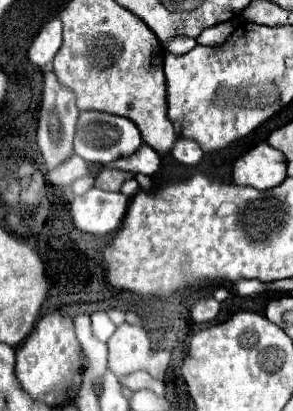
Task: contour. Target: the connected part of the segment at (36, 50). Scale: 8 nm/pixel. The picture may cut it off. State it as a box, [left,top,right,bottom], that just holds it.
[28,19,62,67]

